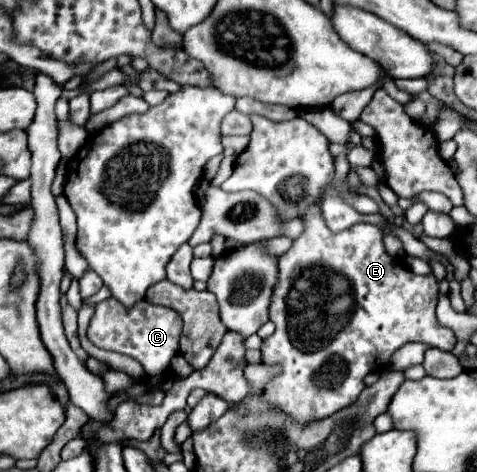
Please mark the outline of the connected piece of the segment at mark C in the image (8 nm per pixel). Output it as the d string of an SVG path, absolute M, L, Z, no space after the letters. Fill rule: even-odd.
M108 298L96 306L96 314L90 320L86 338L98 348L136 358L142 364L146 376L164 376L170 370L170 360L178 354L180 330L182 318L170 308L154 306L146 300L126 308L118 300Z

